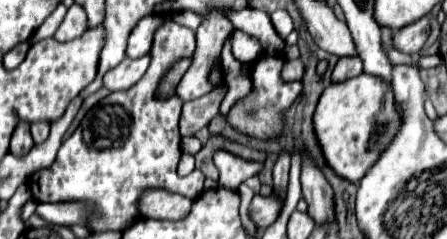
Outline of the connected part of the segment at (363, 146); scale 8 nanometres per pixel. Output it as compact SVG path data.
M359 74L357 78L349 78L341 84L331 84L319 98L313 114L313 128L327 166L339 178L357 184L375 164L375 158L379 158L383 146L391 142L395 130L399 130L393 92L387 94L387 90L383 90L383 82L367 78L367 74Z

